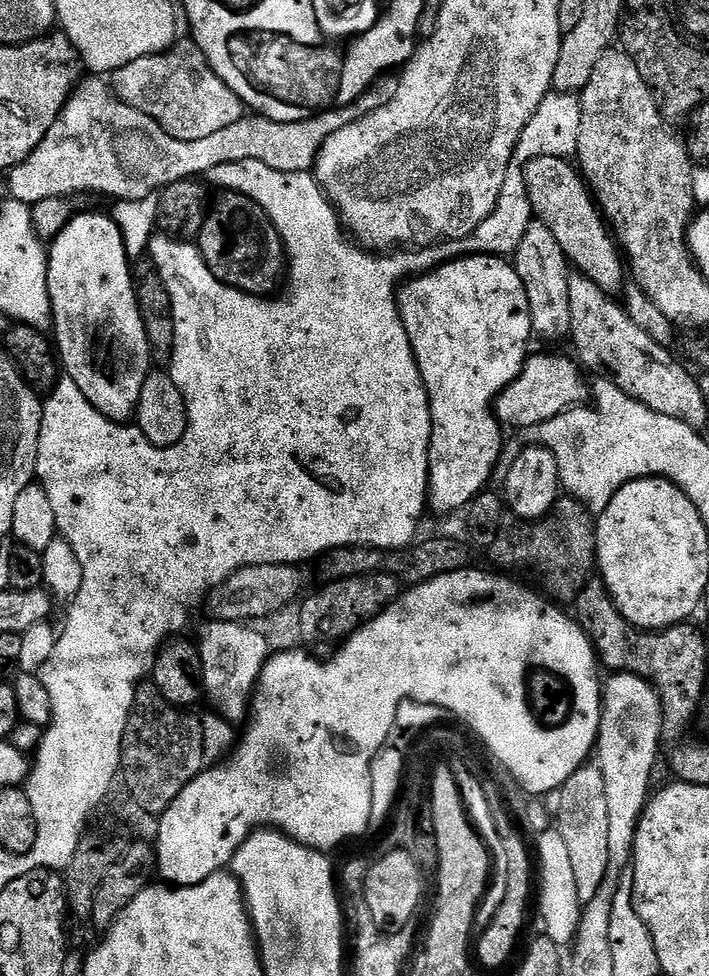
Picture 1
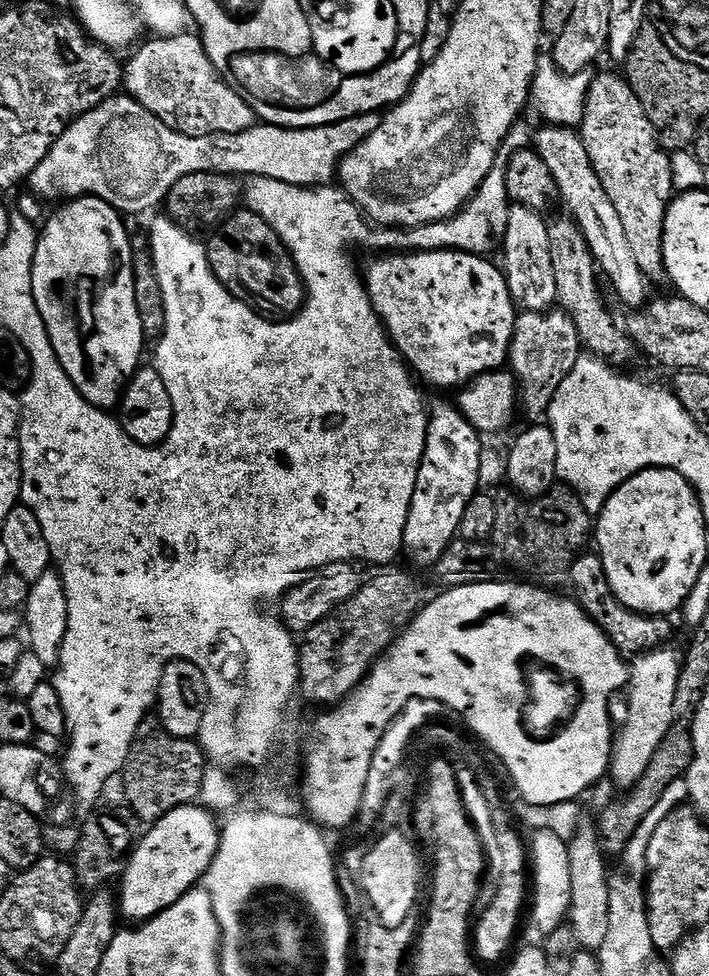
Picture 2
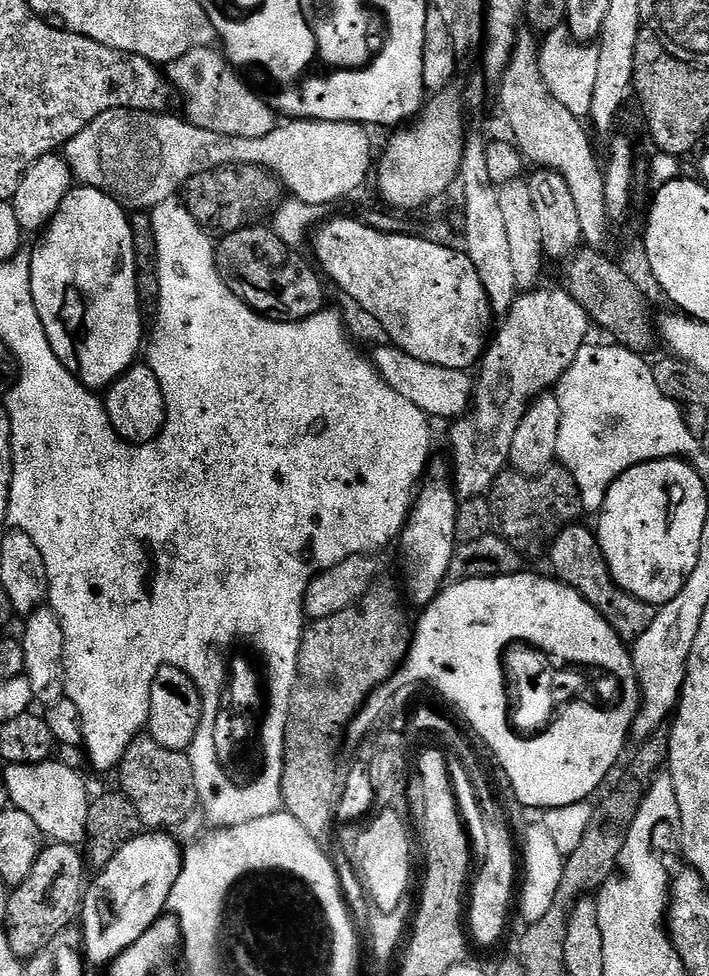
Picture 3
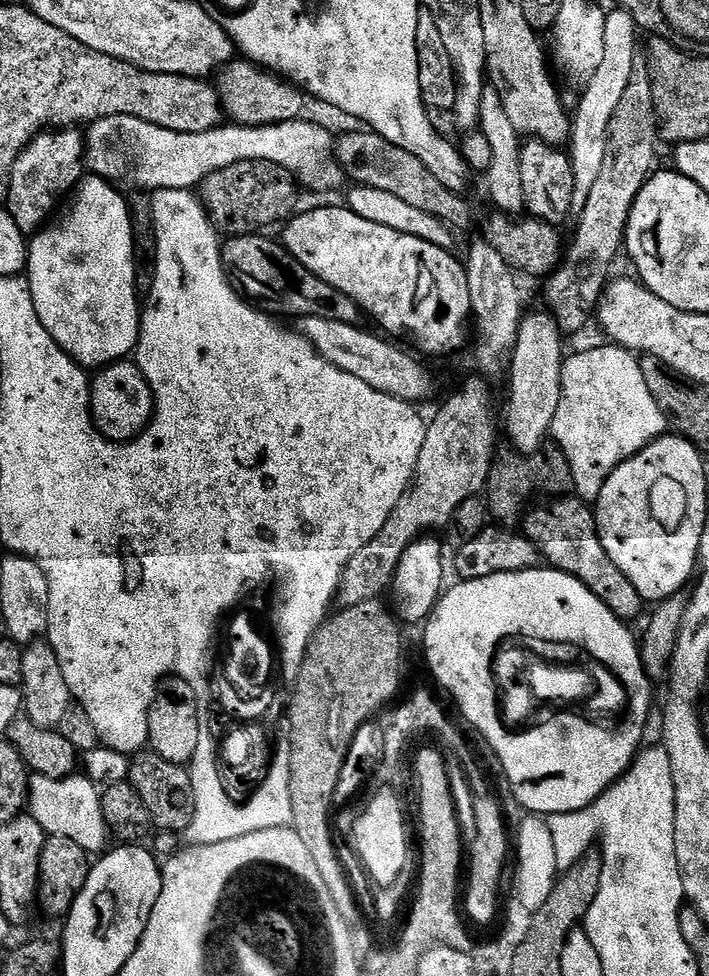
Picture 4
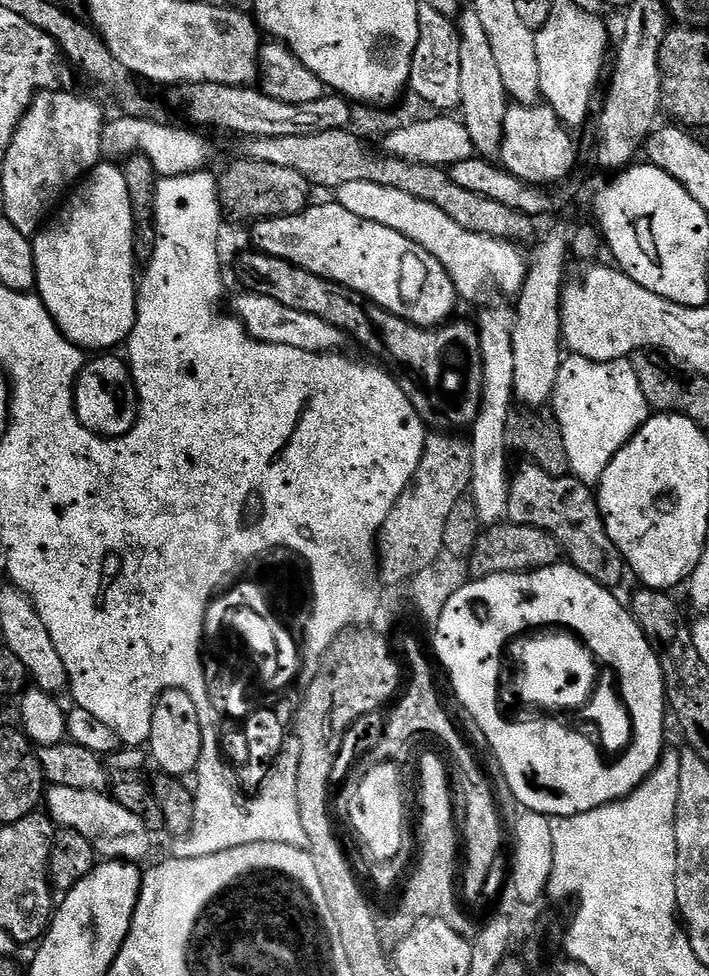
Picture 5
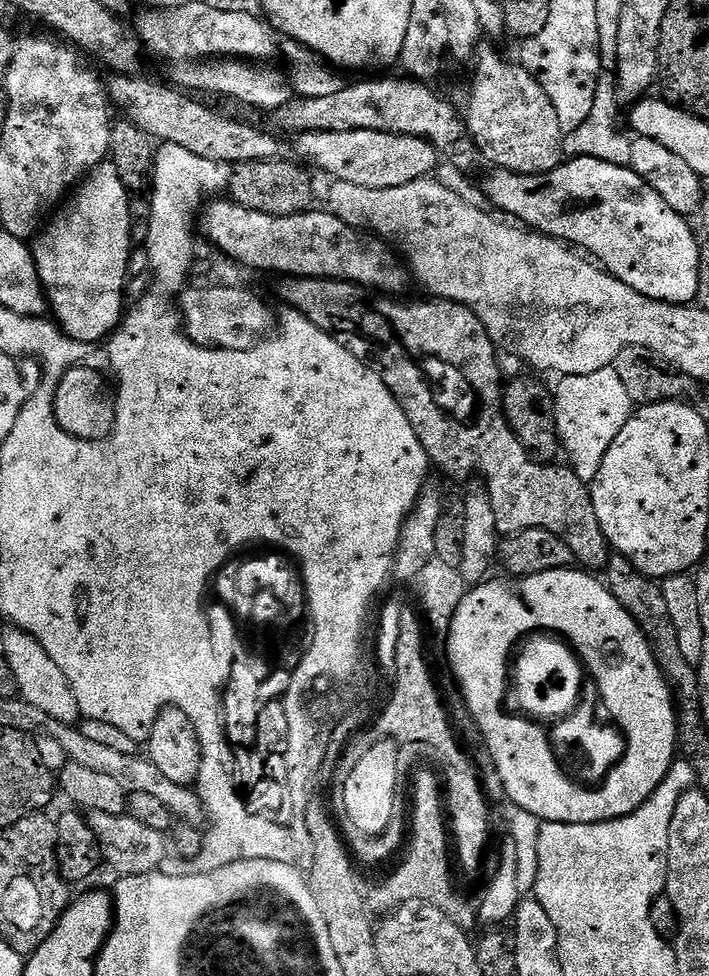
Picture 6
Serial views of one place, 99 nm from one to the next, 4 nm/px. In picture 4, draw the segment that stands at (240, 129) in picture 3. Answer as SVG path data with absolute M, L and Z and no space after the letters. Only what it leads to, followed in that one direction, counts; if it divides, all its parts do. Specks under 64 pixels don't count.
M243 58L233 59L232 63L224 65L219 76L220 84L218 83L218 91L220 93L220 106L223 115L227 119L229 116L232 119L229 121L235 122L237 125L246 128L261 128L263 124L281 124L282 122L299 120L305 115L304 100L306 101L306 96L301 89L279 75L263 70Z

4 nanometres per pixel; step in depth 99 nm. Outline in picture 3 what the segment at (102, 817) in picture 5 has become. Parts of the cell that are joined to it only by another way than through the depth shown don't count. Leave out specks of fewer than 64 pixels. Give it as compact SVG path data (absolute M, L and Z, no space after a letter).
M53 758L41 764L9 764L2 772L11 807L22 810L34 818L38 830L49 841L58 844L85 843L88 835L88 805L90 795L79 771L60 765Z

